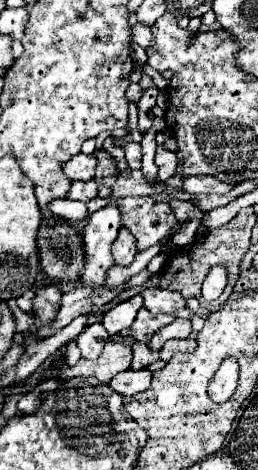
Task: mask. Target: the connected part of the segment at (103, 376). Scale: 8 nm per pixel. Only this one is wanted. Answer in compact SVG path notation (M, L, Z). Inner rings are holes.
M108 341L98 361L80 359L74 367L68 367L60 379L74 379L74 377L96 377L100 383L110 383L110 379L130 369L132 363L132 345L126 343L112 343Z

